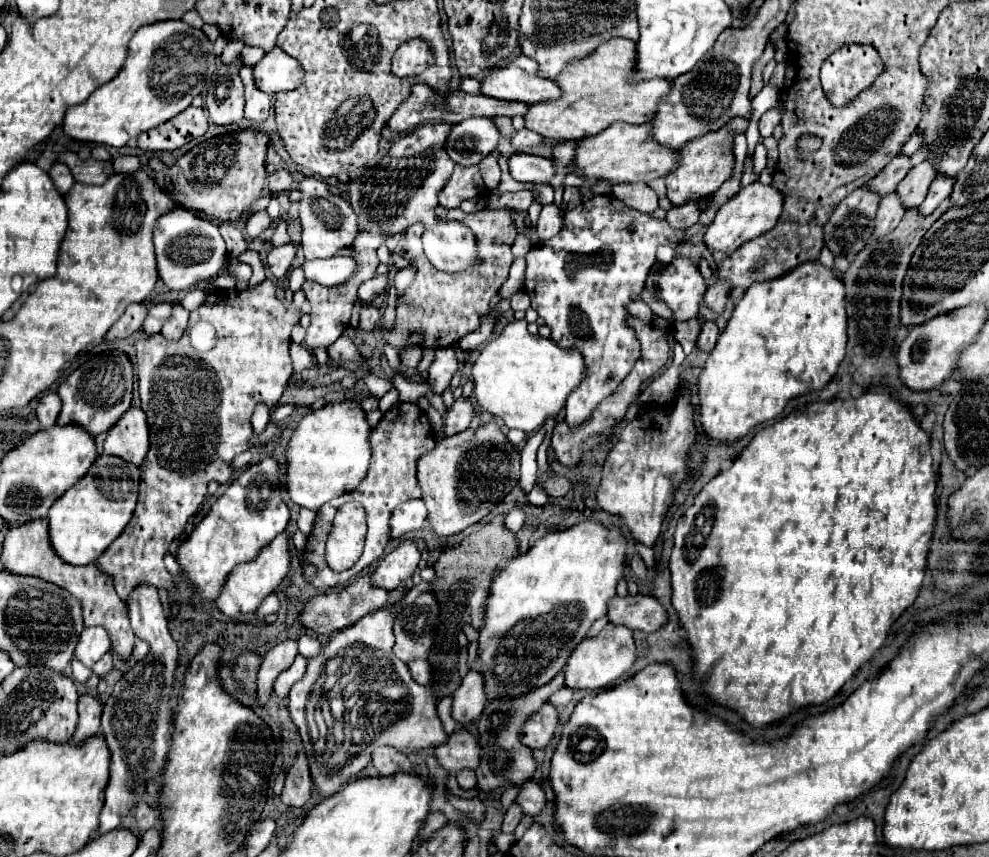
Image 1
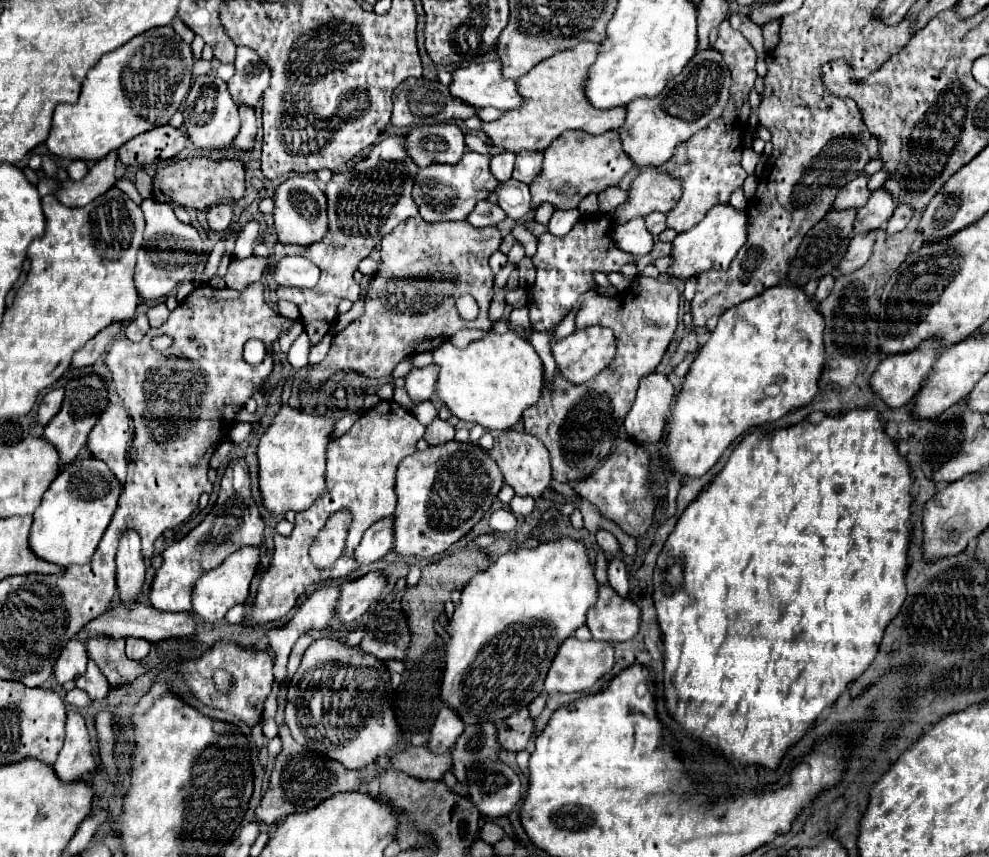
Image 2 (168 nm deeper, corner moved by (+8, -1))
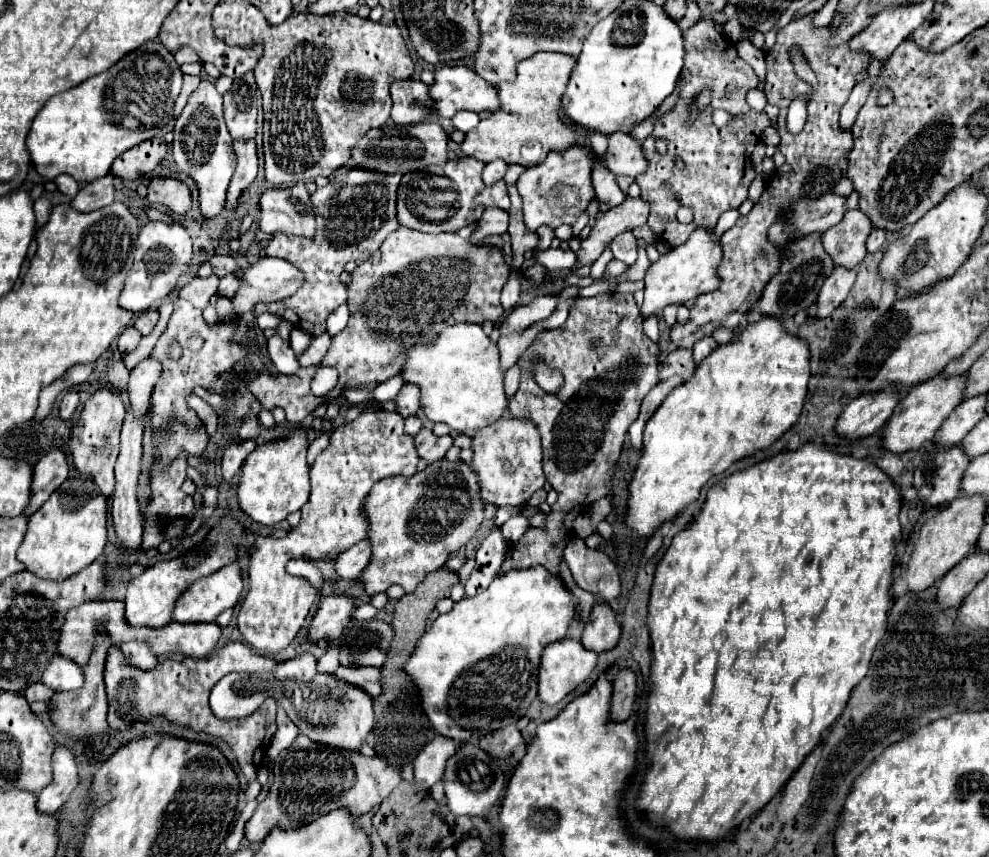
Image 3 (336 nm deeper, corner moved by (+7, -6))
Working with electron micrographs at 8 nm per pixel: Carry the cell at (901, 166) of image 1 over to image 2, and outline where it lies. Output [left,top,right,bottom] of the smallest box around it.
[832,175,872,209]

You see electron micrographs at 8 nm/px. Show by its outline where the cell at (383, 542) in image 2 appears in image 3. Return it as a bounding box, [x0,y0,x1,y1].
[335,540,371,580]

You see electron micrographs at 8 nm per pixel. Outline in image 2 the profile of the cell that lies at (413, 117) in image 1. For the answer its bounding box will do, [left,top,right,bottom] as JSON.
[390,77,478,129]

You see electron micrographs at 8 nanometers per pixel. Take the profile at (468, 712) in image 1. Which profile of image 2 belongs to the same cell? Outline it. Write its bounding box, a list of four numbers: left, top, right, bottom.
[430,705,464,753]

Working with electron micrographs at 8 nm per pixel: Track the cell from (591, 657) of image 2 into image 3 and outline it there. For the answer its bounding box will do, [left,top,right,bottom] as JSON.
[537,638,597,706]

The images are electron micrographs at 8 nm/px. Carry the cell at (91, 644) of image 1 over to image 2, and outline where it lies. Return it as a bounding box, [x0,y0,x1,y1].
[54,639,88,683]

